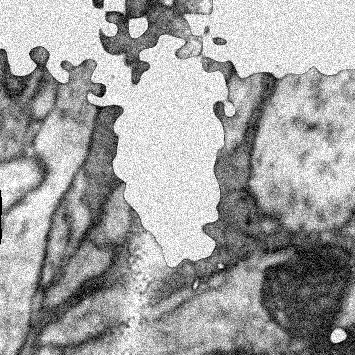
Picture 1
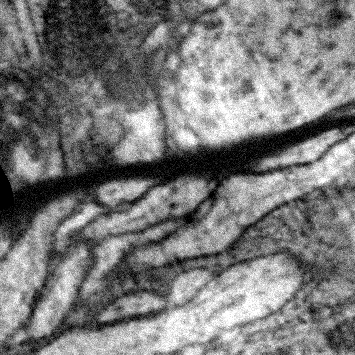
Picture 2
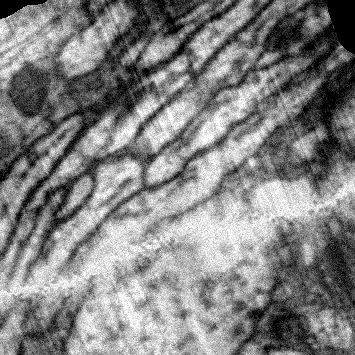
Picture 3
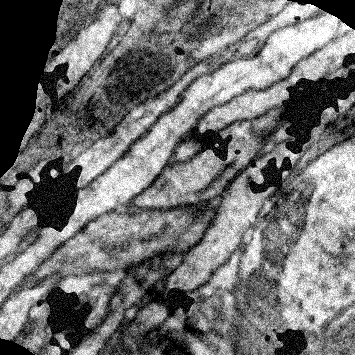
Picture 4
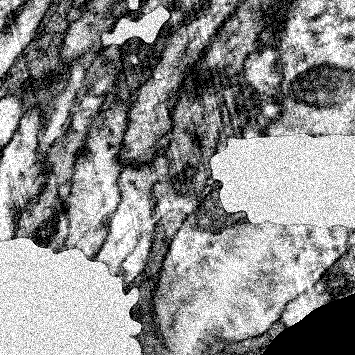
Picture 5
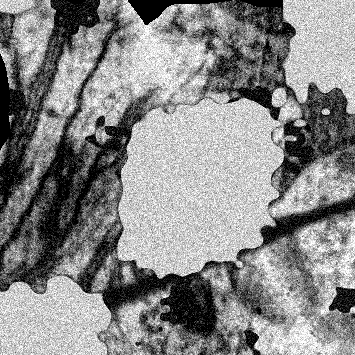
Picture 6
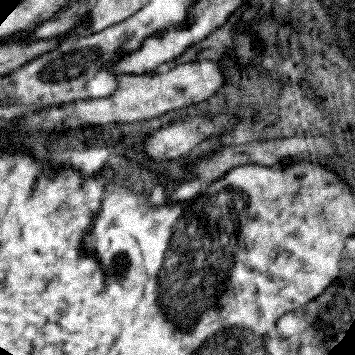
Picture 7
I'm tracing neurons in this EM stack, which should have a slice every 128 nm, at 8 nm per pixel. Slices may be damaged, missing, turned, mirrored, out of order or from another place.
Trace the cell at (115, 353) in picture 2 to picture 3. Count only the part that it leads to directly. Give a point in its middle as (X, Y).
(84, 50)

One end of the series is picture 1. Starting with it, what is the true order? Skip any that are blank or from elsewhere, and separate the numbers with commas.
1, 2, 3, 4, 5, 6, 7

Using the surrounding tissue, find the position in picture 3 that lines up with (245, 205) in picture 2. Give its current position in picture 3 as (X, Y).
(102, 127)

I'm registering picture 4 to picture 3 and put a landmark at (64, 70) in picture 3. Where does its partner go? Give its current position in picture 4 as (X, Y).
(118, 107)

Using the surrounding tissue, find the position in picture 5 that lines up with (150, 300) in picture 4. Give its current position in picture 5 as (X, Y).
(265, 66)

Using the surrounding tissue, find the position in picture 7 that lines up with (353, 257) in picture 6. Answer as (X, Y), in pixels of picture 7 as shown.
(276, 294)

